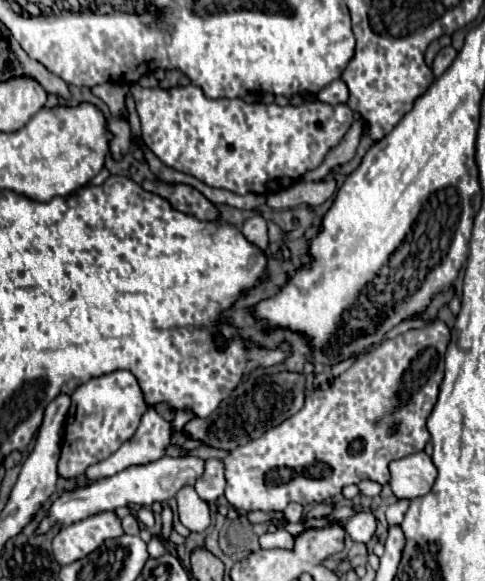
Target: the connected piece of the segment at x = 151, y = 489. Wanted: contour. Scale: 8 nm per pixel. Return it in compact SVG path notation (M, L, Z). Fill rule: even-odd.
M162 456L160 460L144 464L144 466L130 466L130 468L126 468L120 474L114 474L114 476L104 478L104 480L98 480L98 482L86 486L86 488L78 488L78 490L62 494L52 504L50 514L46 516L46 520L40 524L40 528L36 532L42 534L50 526L54 526L56 522L60 522L62 526L68 526L72 522L84 520L88 516L100 514L100 512L112 512L118 506L138 504L138 506L150 508L154 502L164 504L164 502L172 500L182 486L186 486L186 484L194 486L196 478L202 476L202 470L204 470L204 460L196 458L196 456L178 456L178 458L174 458L174 456Z

